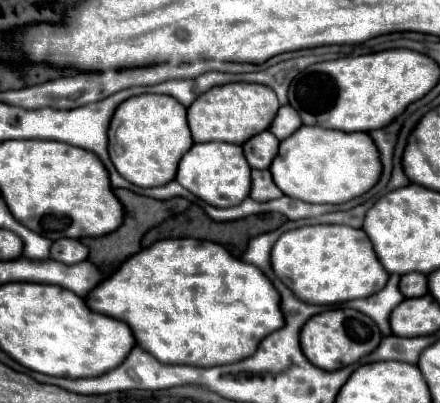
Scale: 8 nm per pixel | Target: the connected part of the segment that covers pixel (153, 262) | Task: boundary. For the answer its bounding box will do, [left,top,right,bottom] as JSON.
[86,239,282,367]

